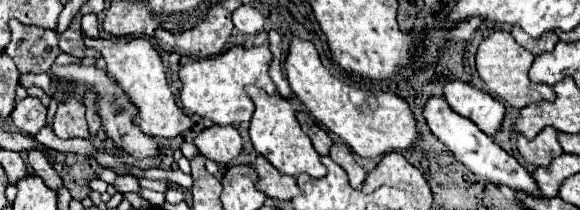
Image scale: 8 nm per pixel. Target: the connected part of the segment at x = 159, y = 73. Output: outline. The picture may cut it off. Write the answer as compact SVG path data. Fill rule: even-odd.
M86 37L84 43L86 43L86 47L92 47L102 53L102 57L108 65L108 75L122 85L122 89L128 93L130 101L138 107L140 113L134 119L134 123L146 135L176 137L192 127L190 117L176 105L176 99L174 99L168 79L166 79L162 59L148 39L138 37L138 39L126 41L126 39L88 39Z

